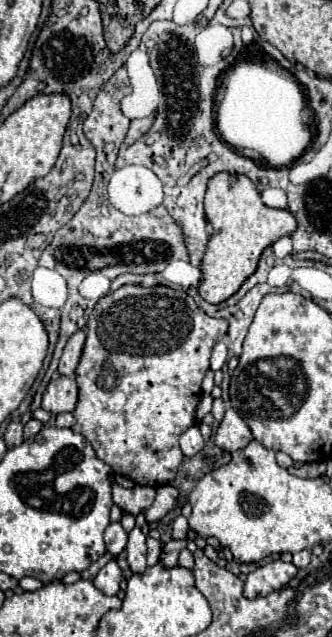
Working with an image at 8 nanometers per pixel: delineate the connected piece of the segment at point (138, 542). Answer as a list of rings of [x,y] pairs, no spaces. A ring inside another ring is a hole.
[[[138,526],[130,530],[130,538],[126,544],[126,560],[134,574],[146,570],[146,534]]]

